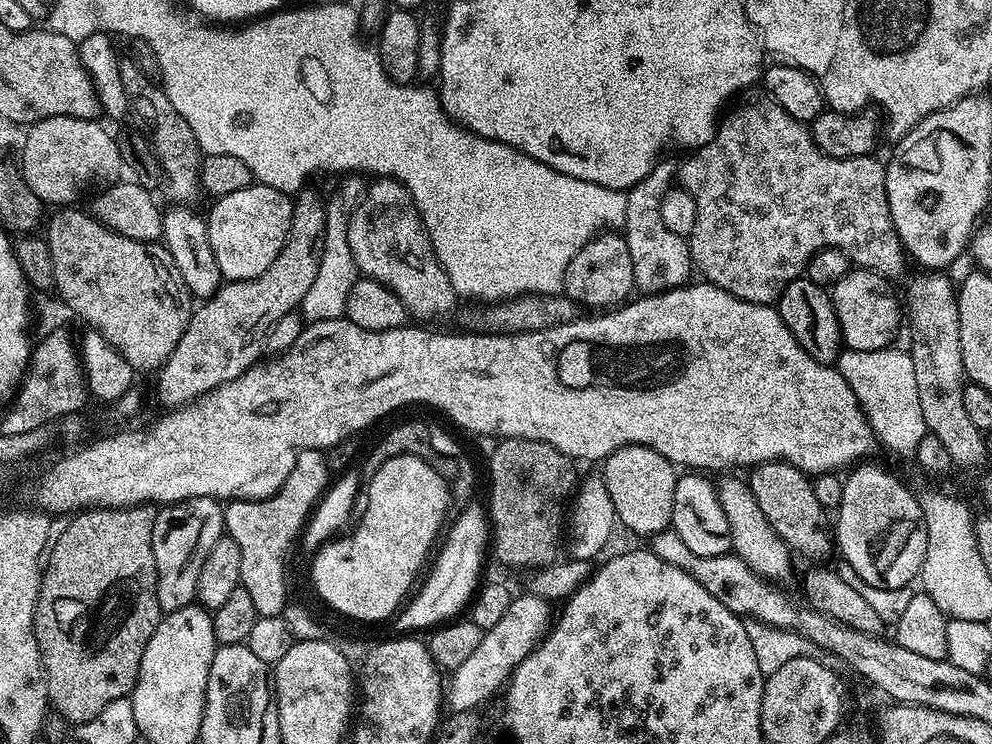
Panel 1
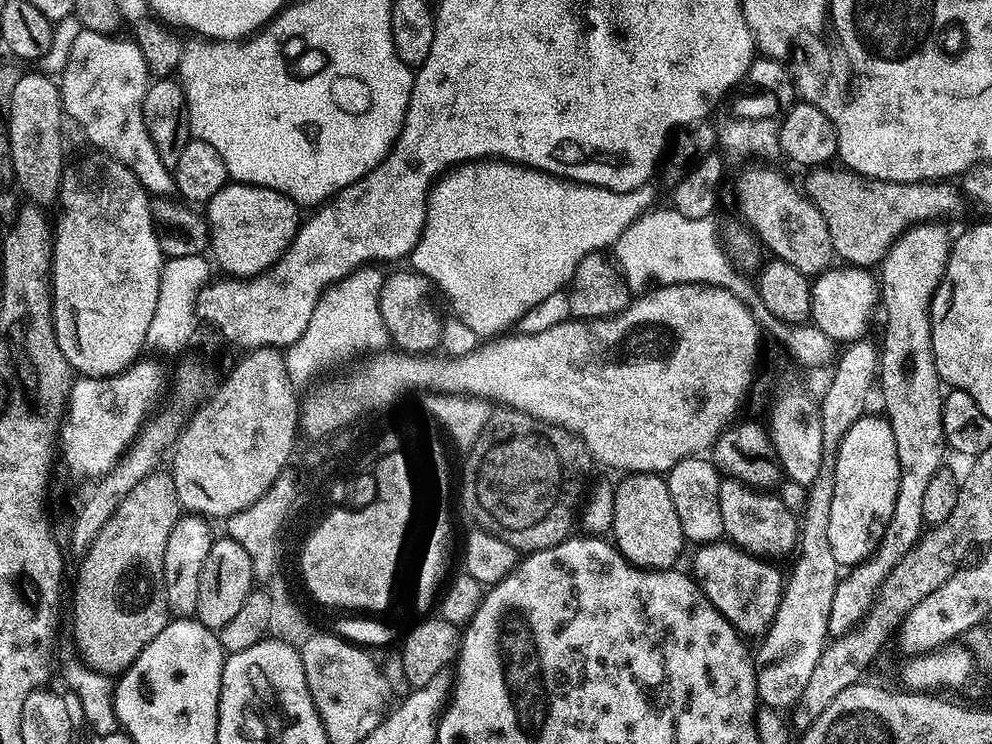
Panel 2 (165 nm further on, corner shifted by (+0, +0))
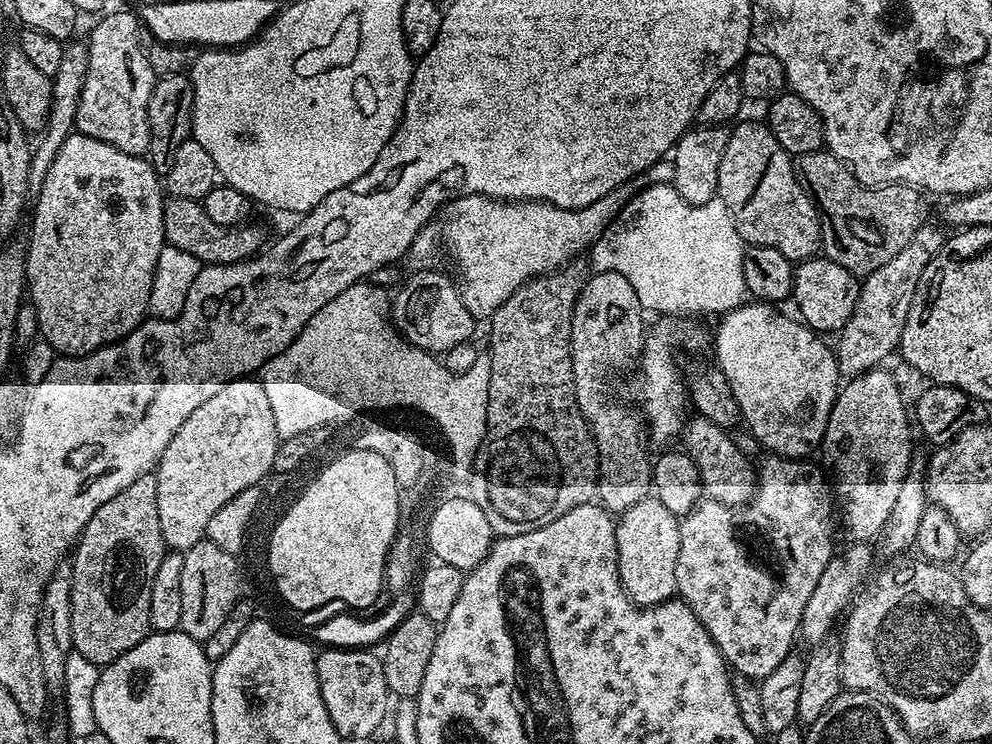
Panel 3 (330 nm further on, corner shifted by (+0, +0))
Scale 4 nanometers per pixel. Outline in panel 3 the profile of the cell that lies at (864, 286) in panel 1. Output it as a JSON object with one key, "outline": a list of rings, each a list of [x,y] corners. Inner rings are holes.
{"outline":[[[817,254],[811,259],[801,260],[795,265],[792,274],[791,299],[796,300],[799,319],[807,324],[813,332],[839,333],[846,326],[850,314],[854,314],[854,306],[858,302],[861,281],[850,270],[838,266],[838,262]]]}

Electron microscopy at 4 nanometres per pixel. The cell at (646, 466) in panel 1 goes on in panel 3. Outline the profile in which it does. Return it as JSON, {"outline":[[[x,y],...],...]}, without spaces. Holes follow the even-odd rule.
{"outline":[[[650,494],[642,502],[634,502],[634,506],[630,506],[630,510],[619,513],[616,520],[616,549],[618,550],[618,574],[620,581],[624,587],[624,592],[634,603],[639,604],[641,608],[649,608],[652,604],[661,604],[664,600],[673,599],[677,595],[676,591],[676,571],[678,570],[678,538],[680,537],[680,520],[670,510],[666,510],[666,506],[662,506],[662,502],[657,500],[655,495]]]}

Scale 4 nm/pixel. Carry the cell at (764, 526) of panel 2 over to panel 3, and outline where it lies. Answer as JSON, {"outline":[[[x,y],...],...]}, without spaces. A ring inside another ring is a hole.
{"outline":[[[699,414],[693,417],[693,420],[691,417],[684,425],[682,451],[694,462],[694,466],[698,466],[703,495],[728,506],[747,504],[756,493],[758,472],[754,464],[752,468],[747,454],[728,437],[731,435],[725,429],[714,426],[714,422]]]}

